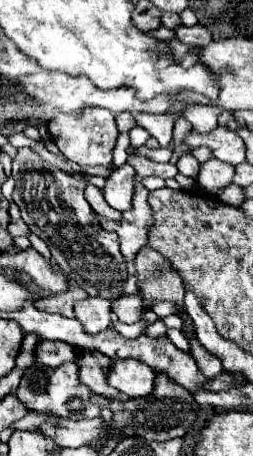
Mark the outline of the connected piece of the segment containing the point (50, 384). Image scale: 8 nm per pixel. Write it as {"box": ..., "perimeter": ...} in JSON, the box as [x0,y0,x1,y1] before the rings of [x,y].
{"box":[16,361,100,421],"perimeter":[[[72,361],[64,363],[64,365],[56,367],[56,369],[42,367],[40,375],[28,373],[28,369],[26,369],[24,375],[22,375],[22,379],[20,379],[20,385],[16,389],[16,397],[28,407],[28,411],[58,415],[58,417],[72,419],[72,421],[92,419],[92,417],[100,415],[100,409],[90,403],[90,395],[92,395],[92,391],[86,389],[78,381],[78,365],[72,363]]]}

